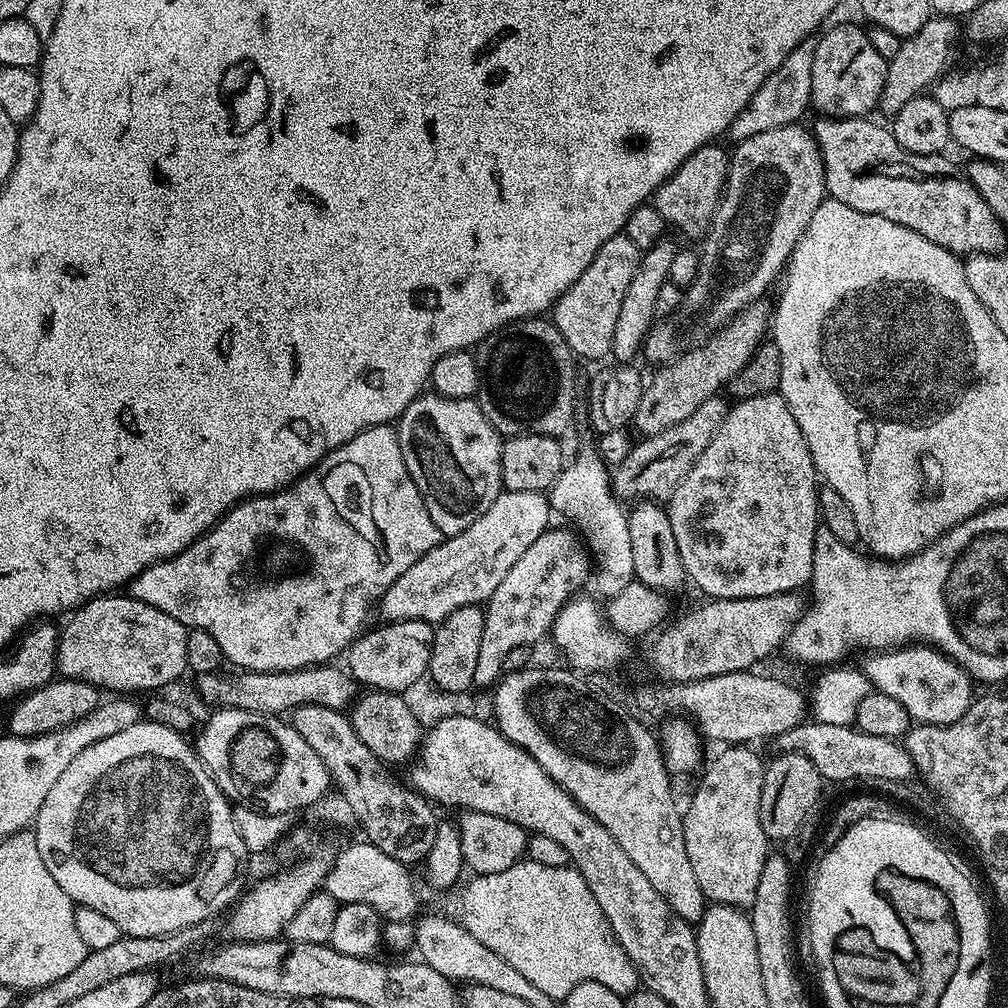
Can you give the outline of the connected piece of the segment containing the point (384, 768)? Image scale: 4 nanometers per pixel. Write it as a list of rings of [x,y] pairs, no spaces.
[[[307,704],[292,709],[290,723],[294,730],[298,730],[298,734],[302,734],[302,738],[306,738],[310,750],[314,750],[318,758],[322,758],[335,791],[344,795],[347,802],[353,806],[359,827],[364,827],[363,835],[369,843],[407,866],[414,865],[416,852],[426,854],[432,849],[438,827],[438,820],[432,817],[433,805],[415,787],[407,788],[402,781],[396,780],[395,774],[392,773],[395,771],[385,761],[378,759],[366,746],[366,742],[362,742],[362,738],[358,738],[351,719],[341,709]]]

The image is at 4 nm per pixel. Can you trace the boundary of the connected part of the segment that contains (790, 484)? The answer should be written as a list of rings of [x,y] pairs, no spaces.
[[[779,391],[736,400],[710,446],[666,501],[684,575],[711,599],[795,593],[812,578],[818,477],[812,455]]]

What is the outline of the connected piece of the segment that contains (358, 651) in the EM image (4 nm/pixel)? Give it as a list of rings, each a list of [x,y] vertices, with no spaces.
[[[393,620],[381,625],[381,628],[358,636],[348,645],[347,667],[357,685],[367,686],[372,690],[402,694],[411,683],[417,682],[427,673],[428,663],[432,657],[434,628],[425,620]]]

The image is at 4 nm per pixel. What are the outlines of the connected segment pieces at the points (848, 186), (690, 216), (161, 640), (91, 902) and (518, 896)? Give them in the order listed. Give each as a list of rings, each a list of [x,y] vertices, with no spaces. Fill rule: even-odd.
[[[820,118],[814,127],[816,144],[824,156],[824,187],[833,200],[859,212],[878,214],[906,226],[930,242],[938,242],[957,254],[1000,254],[1005,251],[1006,228],[983,201],[982,195],[963,175],[952,176],[947,155],[919,156],[898,146],[891,127],[875,124],[872,118]]]
[[[716,142],[705,144],[703,148],[690,154],[682,162],[680,169],[654,193],[654,206],[658,214],[662,214],[665,225],[672,227],[673,224],[678,231],[685,232],[696,242],[703,241],[708,233],[720,198],[724,195],[724,185],[728,183],[730,156],[718,145]]]
[[[130,594],[96,596],[75,609],[67,620],[68,625],[59,629],[56,646],[56,666],[61,677],[81,680],[101,690],[109,688],[112,694],[148,694],[153,690],[164,690],[162,688],[167,684],[174,683],[183,672],[189,671],[186,662],[189,629],[170,618],[170,614],[154,610],[154,606],[146,606],[146,602],[138,602]]]
[[[144,718],[139,724],[121,730],[118,734],[110,734],[110,738],[102,738],[102,742],[94,742],[94,746],[86,746],[86,750],[82,750],[82,754],[78,754],[78,758],[74,758],[74,762],[70,762],[66,770],[62,770],[62,778],[58,778],[54,786],[50,786],[46,802],[42,802],[42,810],[34,821],[38,854],[42,854],[46,870],[50,870],[50,878],[54,878],[54,882],[58,882],[62,890],[66,890],[73,905],[89,907],[103,917],[110,918],[125,936],[157,936],[182,930],[182,926],[197,924],[211,916],[219,917],[220,911],[224,907],[227,909],[242,892],[242,884],[236,879],[240,876],[240,863],[249,852],[235,828],[233,805],[223,790],[212,781],[212,775],[204,769],[195,747],[184,740],[187,739],[183,735]]]
[[[521,859],[520,863],[502,870],[498,874],[473,875],[462,900],[463,925],[467,927],[484,946],[504,958],[524,976],[532,986],[538,986],[550,998],[563,1002],[582,982],[602,982],[614,994],[625,998],[641,987],[640,975],[622,950],[612,933],[608,919],[602,914],[590,886],[575,867],[542,866],[534,860]]]

